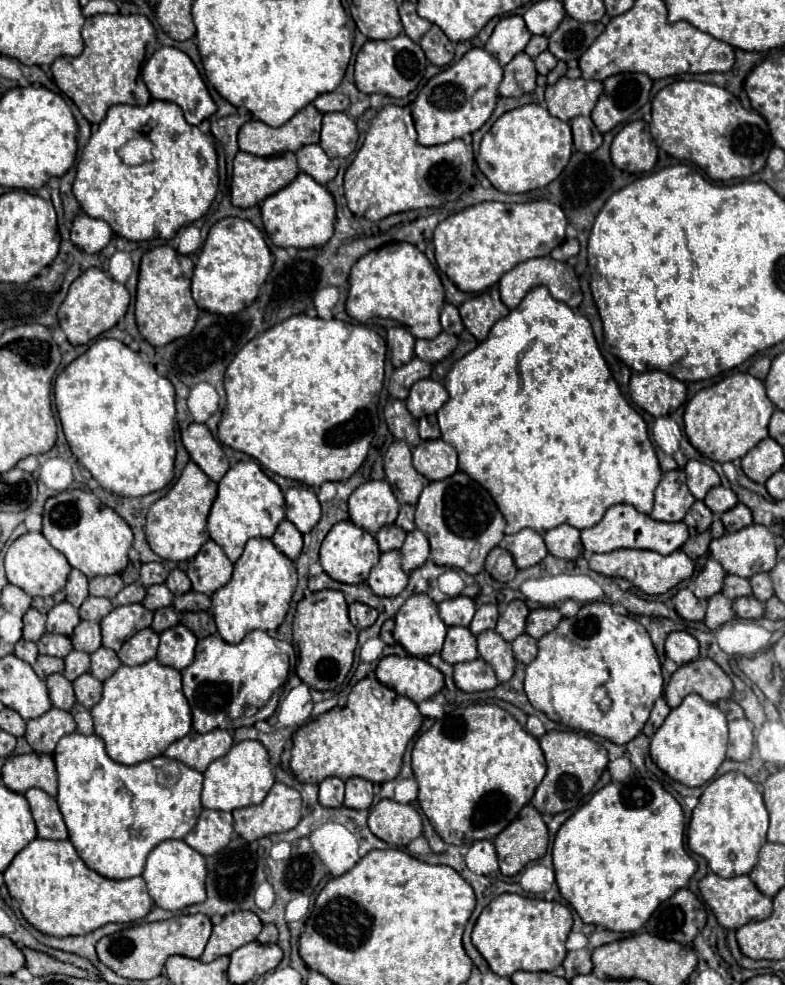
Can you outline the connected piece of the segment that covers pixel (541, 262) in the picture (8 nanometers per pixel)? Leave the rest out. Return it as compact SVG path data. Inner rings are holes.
M544 256L544 258L532 258L528 262L522 262L522 264L516 264L510 272L506 272L502 278L500 278L500 296L502 296L502 302L512 310L520 304L520 300L536 286L546 286L550 290L550 294L560 300L560 302L566 302L570 308L578 308L582 302L582 292L579 285L579 279L575 271L570 268L566 262L558 262L550 256Z

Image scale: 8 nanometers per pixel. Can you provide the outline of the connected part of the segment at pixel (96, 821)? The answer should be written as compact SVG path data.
M72 732L54 750L58 770L58 806L70 842L88 868L122 880L140 876L152 848L168 838L184 838L202 812L202 774L184 762L158 756L134 766L114 762L96 736Z

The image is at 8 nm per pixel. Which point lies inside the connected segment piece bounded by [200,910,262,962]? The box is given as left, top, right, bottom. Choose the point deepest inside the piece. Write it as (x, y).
(235, 930)

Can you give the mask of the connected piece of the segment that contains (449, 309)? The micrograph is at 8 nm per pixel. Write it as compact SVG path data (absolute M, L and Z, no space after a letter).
M446 304L446 306L442 308L442 312L440 312L440 322L442 322L444 332L448 332L448 334L456 334L456 336L458 336L458 334L464 330L462 318L460 318L460 314L458 314L458 308L452 306L452 304Z

